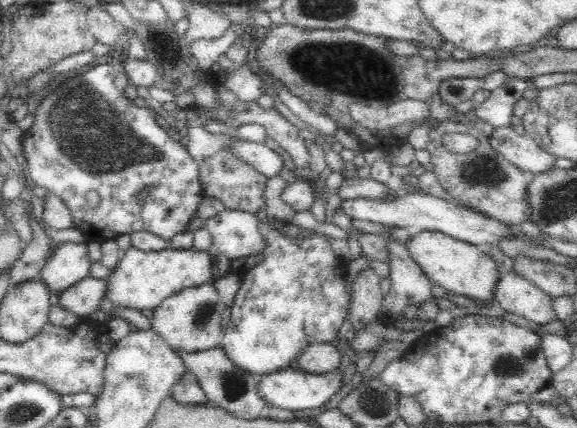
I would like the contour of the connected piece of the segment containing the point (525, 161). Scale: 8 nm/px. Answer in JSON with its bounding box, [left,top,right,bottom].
[488,126,557,173]

